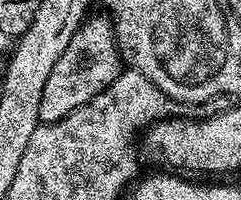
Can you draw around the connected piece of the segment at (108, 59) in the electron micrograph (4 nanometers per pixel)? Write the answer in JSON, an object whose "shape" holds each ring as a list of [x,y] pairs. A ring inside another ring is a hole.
{"shape":[[[87,16],[84,24],[76,31],[76,35],[72,35],[67,49],[64,50],[64,55],[60,55],[60,60],[52,66],[52,72],[48,74],[48,83],[44,83],[44,95],[40,98],[39,122],[59,121],[67,117],[72,111],[84,107],[84,103],[88,103],[93,97],[100,95],[100,91],[109,89],[119,73],[122,72],[124,62],[122,54],[118,52],[118,40],[114,37],[114,26],[109,16],[94,16]]]}

